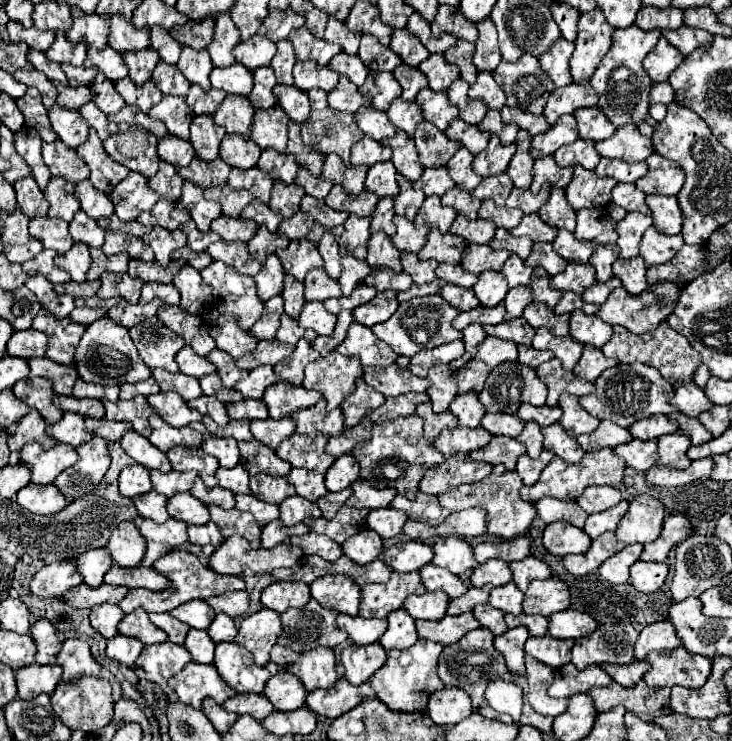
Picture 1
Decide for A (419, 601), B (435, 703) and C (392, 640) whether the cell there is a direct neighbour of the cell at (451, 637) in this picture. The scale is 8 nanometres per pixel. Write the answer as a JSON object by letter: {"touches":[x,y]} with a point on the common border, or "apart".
{"A":{"touches":[431,620]},"B":"apart","C":{"touches":[416,629]}}

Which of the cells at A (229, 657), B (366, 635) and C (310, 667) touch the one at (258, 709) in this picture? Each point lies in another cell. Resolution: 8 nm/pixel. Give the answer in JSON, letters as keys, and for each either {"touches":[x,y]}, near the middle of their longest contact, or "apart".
{"A":{"touches":[250,692]},"B":"apart","C":"apart"}

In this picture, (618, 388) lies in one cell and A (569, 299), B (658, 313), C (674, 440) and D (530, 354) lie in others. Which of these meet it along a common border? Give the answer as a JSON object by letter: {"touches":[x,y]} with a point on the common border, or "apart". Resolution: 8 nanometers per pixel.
{"A":"apart","B":"apart","C":"apart","D":"apart"}

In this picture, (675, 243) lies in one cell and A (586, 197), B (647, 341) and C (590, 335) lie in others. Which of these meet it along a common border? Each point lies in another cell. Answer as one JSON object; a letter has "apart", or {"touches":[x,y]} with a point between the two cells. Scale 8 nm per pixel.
{"A":"apart","B":"apart","C":"apart"}

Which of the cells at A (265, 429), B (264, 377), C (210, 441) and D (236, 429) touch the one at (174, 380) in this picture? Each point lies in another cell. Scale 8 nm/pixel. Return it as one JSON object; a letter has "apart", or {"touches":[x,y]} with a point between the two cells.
{"A":"apart","B":"apart","C":"apart","D":"apart"}

